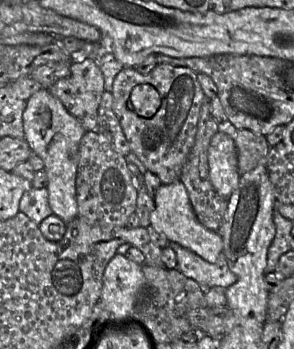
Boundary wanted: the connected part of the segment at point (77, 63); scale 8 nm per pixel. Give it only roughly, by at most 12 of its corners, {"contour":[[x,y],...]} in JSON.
{"contour":[[79,57],[49,92],[86,132],[98,128],[99,63]]}

